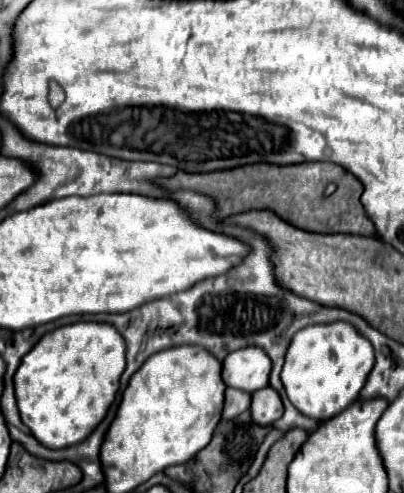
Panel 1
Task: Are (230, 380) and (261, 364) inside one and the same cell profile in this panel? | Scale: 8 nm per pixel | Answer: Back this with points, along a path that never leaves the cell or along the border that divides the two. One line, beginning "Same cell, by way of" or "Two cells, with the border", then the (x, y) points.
Same cell, by way of (245, 371)

